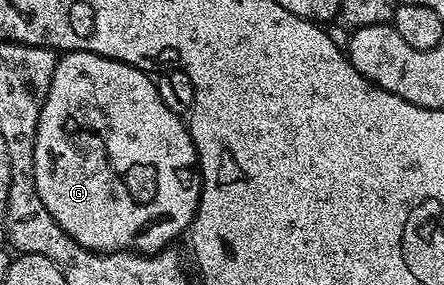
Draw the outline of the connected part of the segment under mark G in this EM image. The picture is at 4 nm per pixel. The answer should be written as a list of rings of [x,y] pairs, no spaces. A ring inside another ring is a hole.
[[[66,51],[58,57],[52,75],[52,83],[48,87],[48,95],[44,99],[44,107],[40,111],[40,123],[36,127],[36,147],[34,148],[34,182],[36,191],[40,195],[40,203],[44,203],[44,207],[48,207],[48,215],[52,215],[52,219],[56,219],[56,223],[60,223],[60,227],[64,227],[68,236],[76,239],[76,243],[80,243],[80,247],[91,249],[97,253],[124,253],[127,251],[143,255],[161,253],[167,247],[173,246],[170,244],[182,232],[183,236],[193,226],[194,216],[198,210],[198,200],[202,194],[202,175],[198,170],[198,152],[194,146],[194,140],[190,137],[187,122],[179,114],[168,111],[168,107],[164,107],[164,103],[154,101],[154,97],[146,97],[146,109],[138,109],[138,117],[130,117],[130,133],[142,133],[142,137],[134,137],[134,149],[138,149],[138,153],[126,153],[126,165],[122,165],[122,169],[130,169],[130,161],[134,161],[134,165],[138,165],[138,169],[142,169],[142,173],[86,173],[86,165],[82,165],[82,157],[86,157],[86,125],[90,125],[90,129],[94,129],[94,133],[106,133],[106,137],[110,137],[110,133],[118,133],[118,125],[114,125],[114,121],[110,121],[110,93],[154,93],[156,91],[154,81],[146,77],[149,76],[141,69],[134,69],[131,65],[125,65],[95,53]],[[150,169],[178,169],[178,173],[150,173]]]

